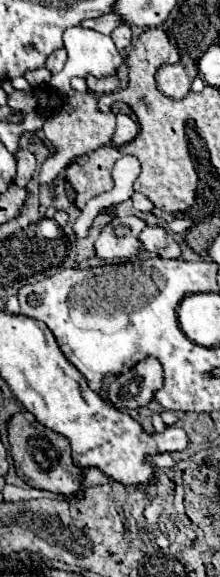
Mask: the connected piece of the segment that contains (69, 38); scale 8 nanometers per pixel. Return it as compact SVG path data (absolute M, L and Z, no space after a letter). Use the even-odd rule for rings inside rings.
M68 27L64 31L64 47L68 51L68 61L64 65L64 69L56 75L52 75L52 81L50 81L50 87L56 91L56 93L62 93L62 95L68 95L68 89L70 89L70 79L72 77L86 77L86 75L94 75L94 77L108 77L108 75L114 75L118 65L124 61L122 53L116 49L114 41L110 35L102 35L98 31L92 31L92 29L84 29L84 27Z

